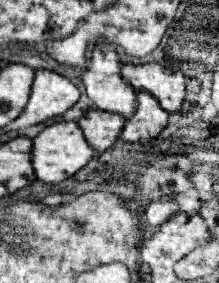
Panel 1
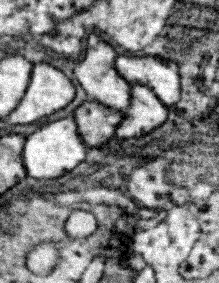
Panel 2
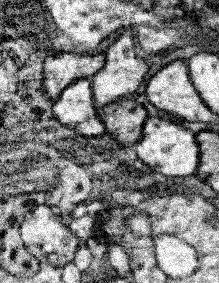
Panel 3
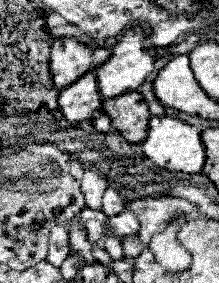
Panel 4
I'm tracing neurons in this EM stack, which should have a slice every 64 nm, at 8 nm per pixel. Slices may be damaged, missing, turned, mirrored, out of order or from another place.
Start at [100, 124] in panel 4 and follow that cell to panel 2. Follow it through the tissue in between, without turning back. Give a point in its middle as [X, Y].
[144, 112]

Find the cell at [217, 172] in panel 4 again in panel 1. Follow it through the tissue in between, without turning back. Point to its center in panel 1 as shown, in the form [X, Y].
[7, 169]

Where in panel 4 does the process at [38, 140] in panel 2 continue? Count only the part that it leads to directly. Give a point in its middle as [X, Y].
[172, 145]

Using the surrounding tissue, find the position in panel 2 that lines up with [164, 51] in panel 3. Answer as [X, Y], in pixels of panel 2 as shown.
[54, 51]

